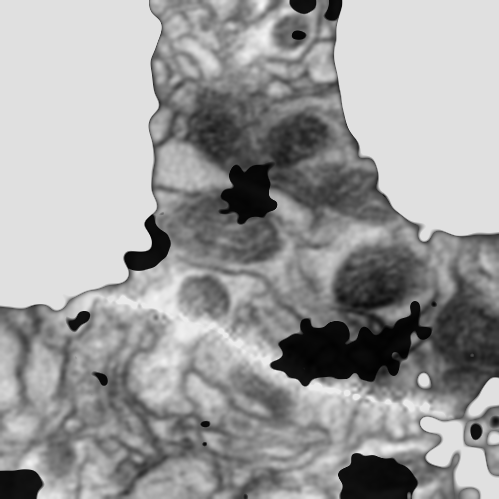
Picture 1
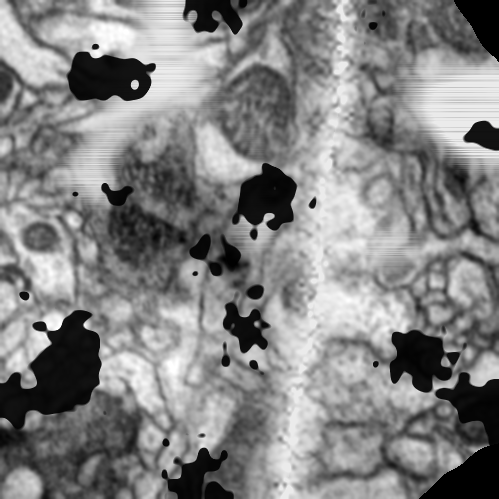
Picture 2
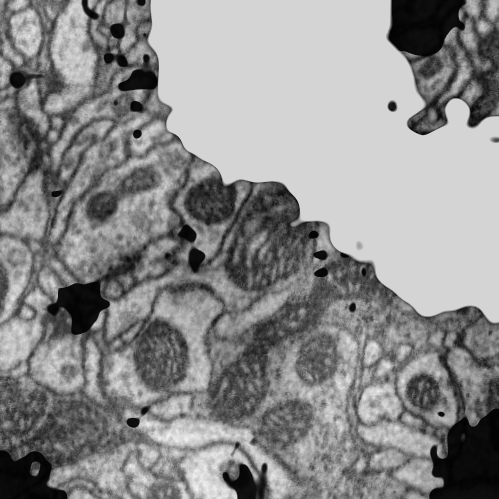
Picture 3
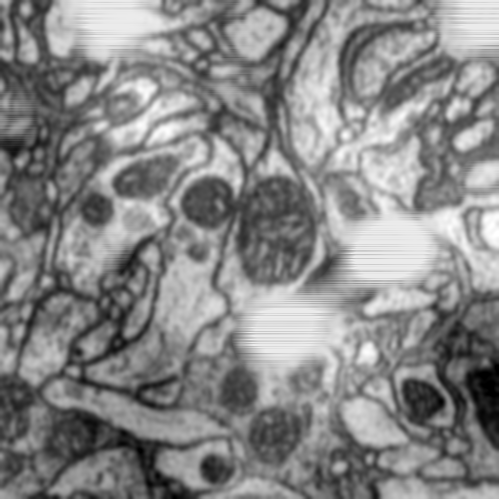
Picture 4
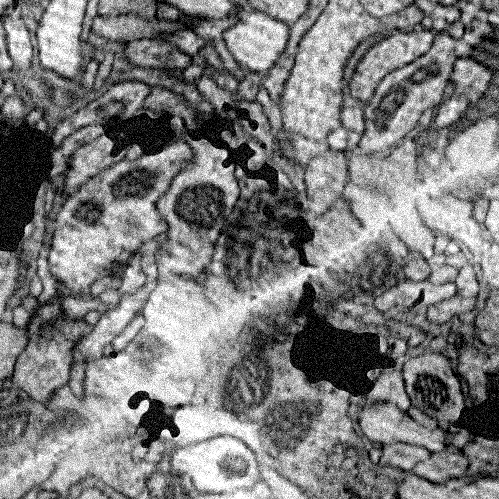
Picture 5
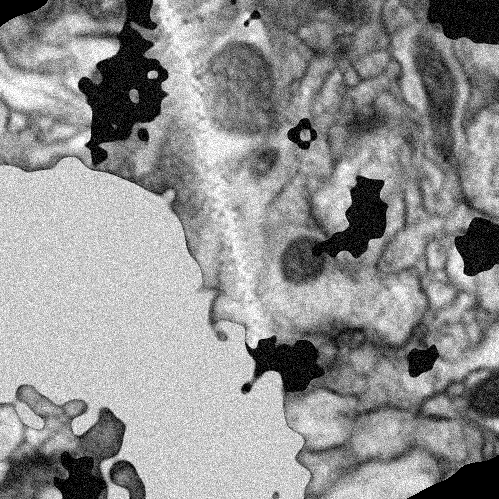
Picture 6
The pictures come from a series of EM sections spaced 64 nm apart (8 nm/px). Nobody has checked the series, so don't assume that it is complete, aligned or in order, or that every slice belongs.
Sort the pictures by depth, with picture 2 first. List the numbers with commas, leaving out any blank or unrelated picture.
2, 6, 1, 3, 5, 4

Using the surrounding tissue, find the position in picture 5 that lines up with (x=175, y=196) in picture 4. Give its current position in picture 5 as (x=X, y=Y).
(x=167, y=201)

